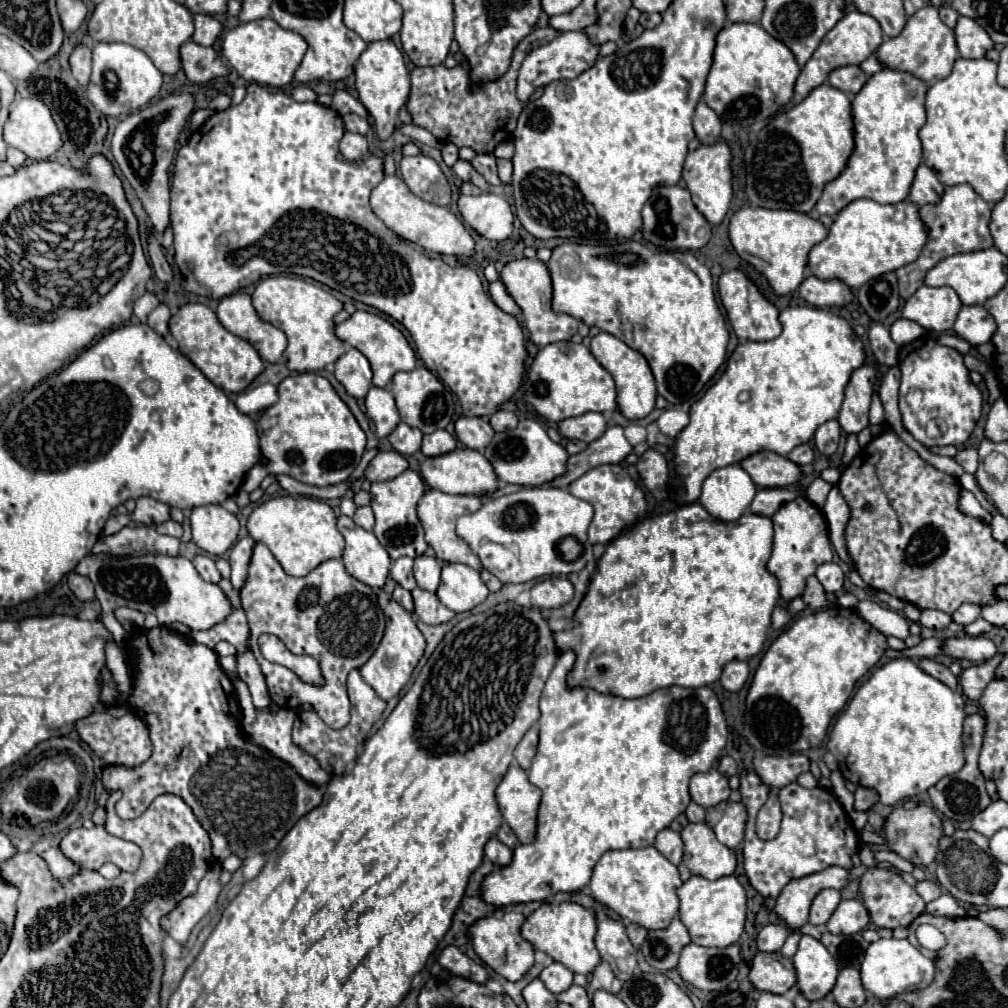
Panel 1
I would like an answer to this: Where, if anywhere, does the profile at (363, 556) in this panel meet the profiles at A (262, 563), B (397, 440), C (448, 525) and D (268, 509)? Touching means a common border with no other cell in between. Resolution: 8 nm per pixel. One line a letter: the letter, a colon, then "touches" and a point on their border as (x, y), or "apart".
A: touches (354, 576)
B: apart
C: apart
D: touches (342, 536)

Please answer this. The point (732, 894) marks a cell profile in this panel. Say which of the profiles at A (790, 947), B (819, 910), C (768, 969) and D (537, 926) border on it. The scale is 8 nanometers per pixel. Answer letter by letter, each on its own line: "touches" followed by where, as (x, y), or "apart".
A: apart
B: apart
C: apart
D: apart

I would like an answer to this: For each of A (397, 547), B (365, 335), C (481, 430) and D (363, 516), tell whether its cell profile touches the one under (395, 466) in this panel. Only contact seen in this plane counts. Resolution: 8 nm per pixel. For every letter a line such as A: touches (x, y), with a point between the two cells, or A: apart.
A: touches (391, 478)
B: apart
C: apart
D: apart

